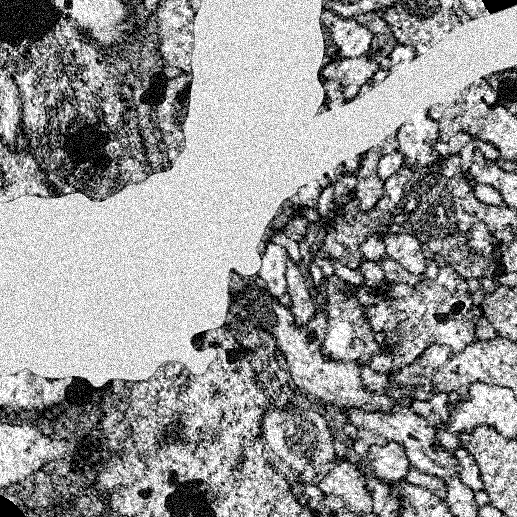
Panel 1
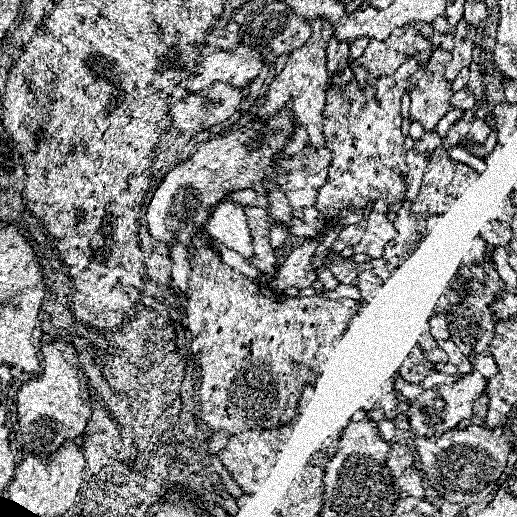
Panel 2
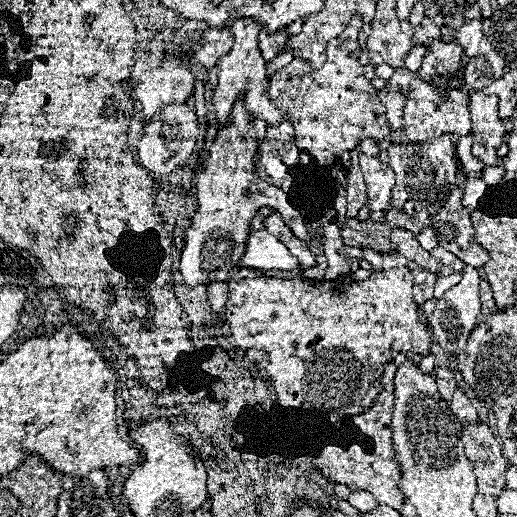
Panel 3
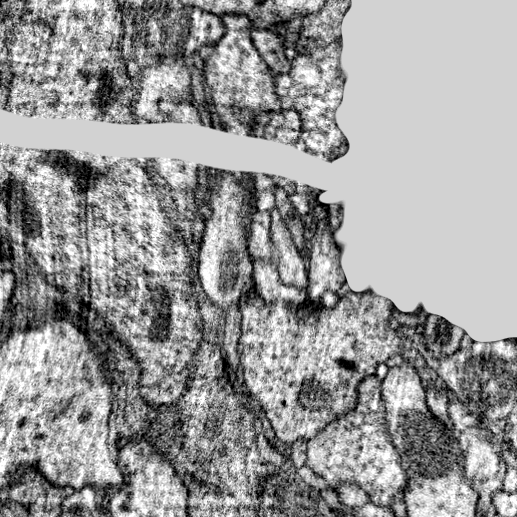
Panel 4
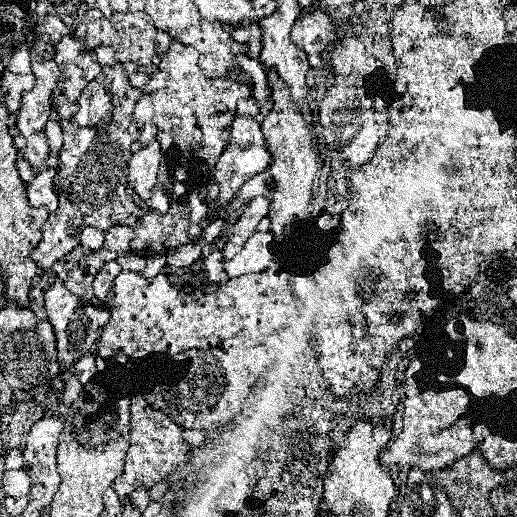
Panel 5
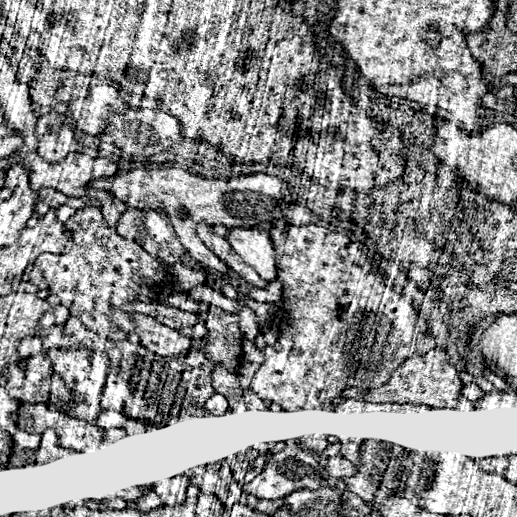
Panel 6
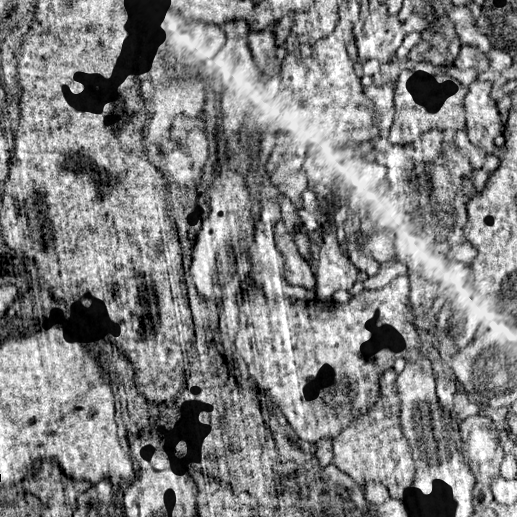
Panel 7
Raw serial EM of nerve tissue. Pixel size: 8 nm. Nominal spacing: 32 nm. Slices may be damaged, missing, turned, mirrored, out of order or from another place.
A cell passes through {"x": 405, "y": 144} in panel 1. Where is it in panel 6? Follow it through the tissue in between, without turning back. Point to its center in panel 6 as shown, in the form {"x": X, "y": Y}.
{"x": 211, "y": 474}

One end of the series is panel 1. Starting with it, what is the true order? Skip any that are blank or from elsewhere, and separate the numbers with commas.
1, 5, 6, 3, 2, 7, 4

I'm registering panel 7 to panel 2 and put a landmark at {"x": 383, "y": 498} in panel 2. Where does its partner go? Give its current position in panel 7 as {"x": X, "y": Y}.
{"x": 450, "y": 429}

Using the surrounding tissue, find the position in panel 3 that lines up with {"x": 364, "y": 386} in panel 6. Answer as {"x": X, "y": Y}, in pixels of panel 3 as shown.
{"x": 377, "y": 389}

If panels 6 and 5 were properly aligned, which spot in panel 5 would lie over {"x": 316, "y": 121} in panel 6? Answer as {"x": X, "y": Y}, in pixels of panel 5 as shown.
{"x": 376, "y": 310}

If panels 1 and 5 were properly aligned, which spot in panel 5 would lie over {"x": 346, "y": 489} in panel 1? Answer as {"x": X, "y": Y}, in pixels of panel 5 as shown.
{"x": 355, "y": 42}

